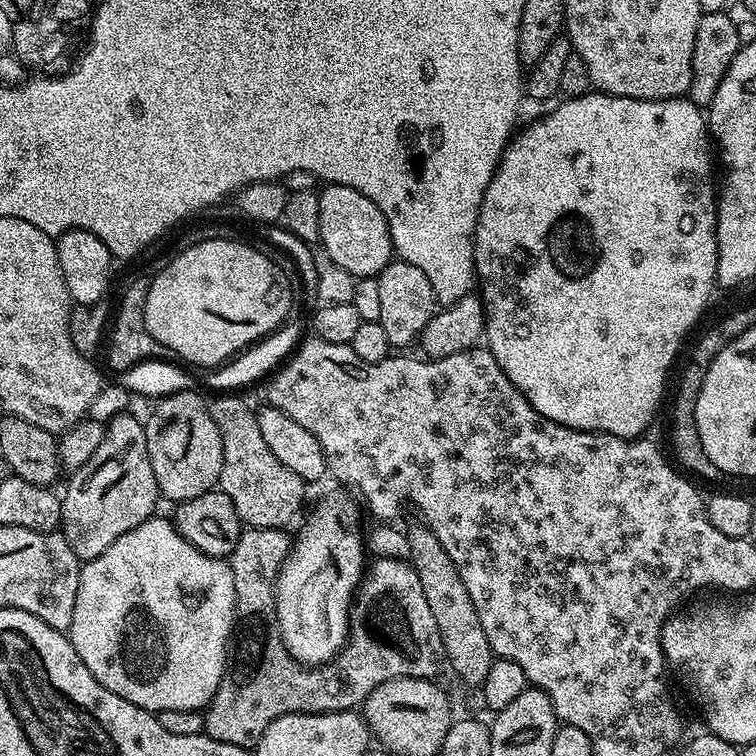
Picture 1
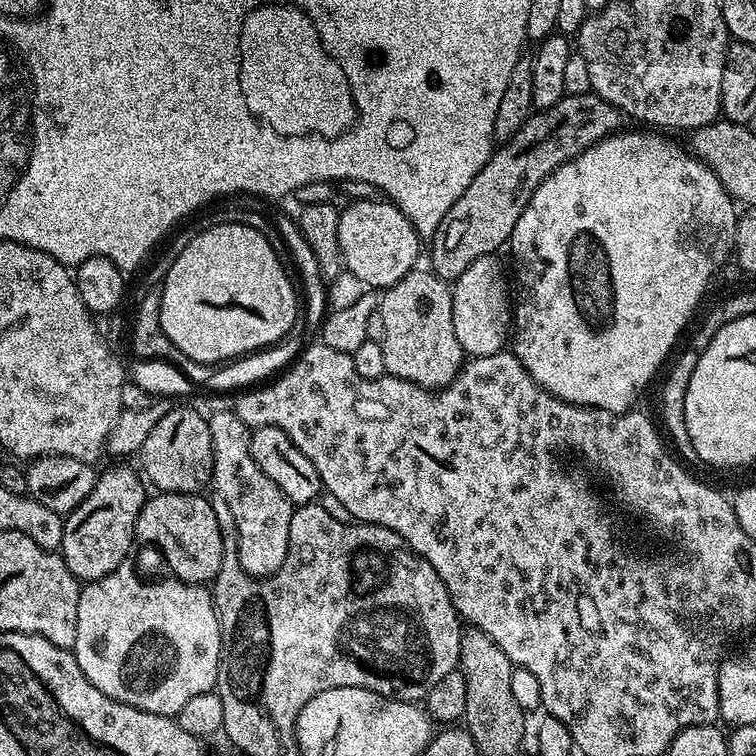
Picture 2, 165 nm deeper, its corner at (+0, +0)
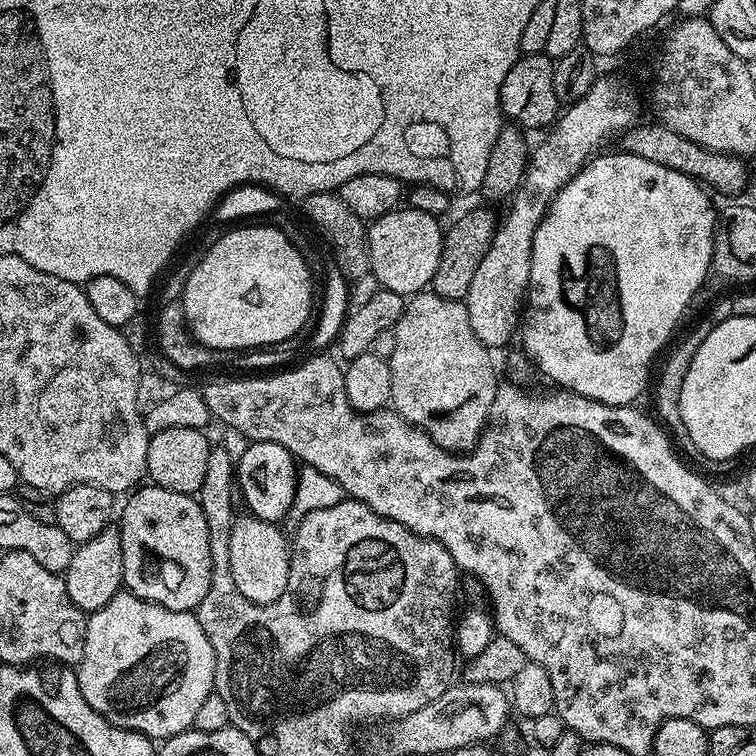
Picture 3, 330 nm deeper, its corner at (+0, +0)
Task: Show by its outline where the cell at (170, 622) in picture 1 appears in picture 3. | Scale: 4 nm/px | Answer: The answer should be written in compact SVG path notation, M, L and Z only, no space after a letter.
M121 590L106 606L87 617L86 638L78 667L75 669L82 698L114 726L140 732L153 742L163 742L192 727L198 709L216 686L214 646L198 622L195 611L166 610L151 604L133 592Z

